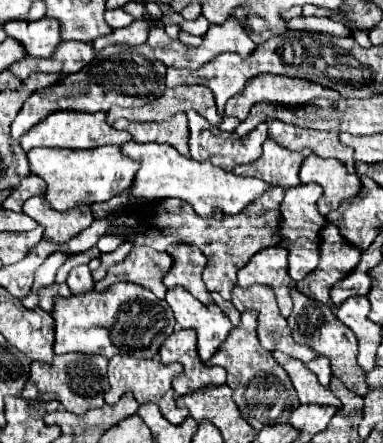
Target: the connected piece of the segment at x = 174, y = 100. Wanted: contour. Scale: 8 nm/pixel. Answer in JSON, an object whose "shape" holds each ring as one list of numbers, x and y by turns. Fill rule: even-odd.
{"shape":[[178,86,172,90,166,90,160,98,148,102,140,108,120,108,112,106,112,110,106,112,106,122,114,124,118,118,128,118,136,122,160,122,168,120,176,112,188,112,194,110,200,116,204,116,212,126,220,126,222,116,218,114,214,94,206,86]]}

